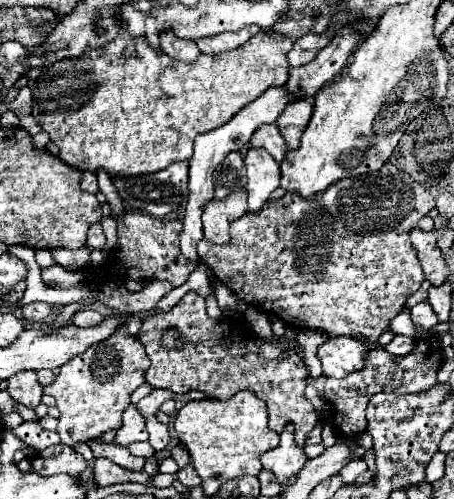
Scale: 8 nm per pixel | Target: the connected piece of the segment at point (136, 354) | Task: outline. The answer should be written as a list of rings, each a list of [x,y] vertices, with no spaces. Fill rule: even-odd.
[[[120,327],[106,341],[92,345],[84,353],[64,363],[54,383],[44,387],[44,393],[56,399],[56,407],[60,411],[58,435],[62,443],[86,443],[95,458],[107,458],[126,469],[140,471],[146,463],[144,457],[132,457],[127,447],[118,447],[113,442],[100,443],[97,439],[104,431],[118,429],[122,425],[122,413],[130,405],[132,391],[146,383],[148,365],[150,361],[144,351],[144,345],[136,337],[132,337],[124,327]]]

